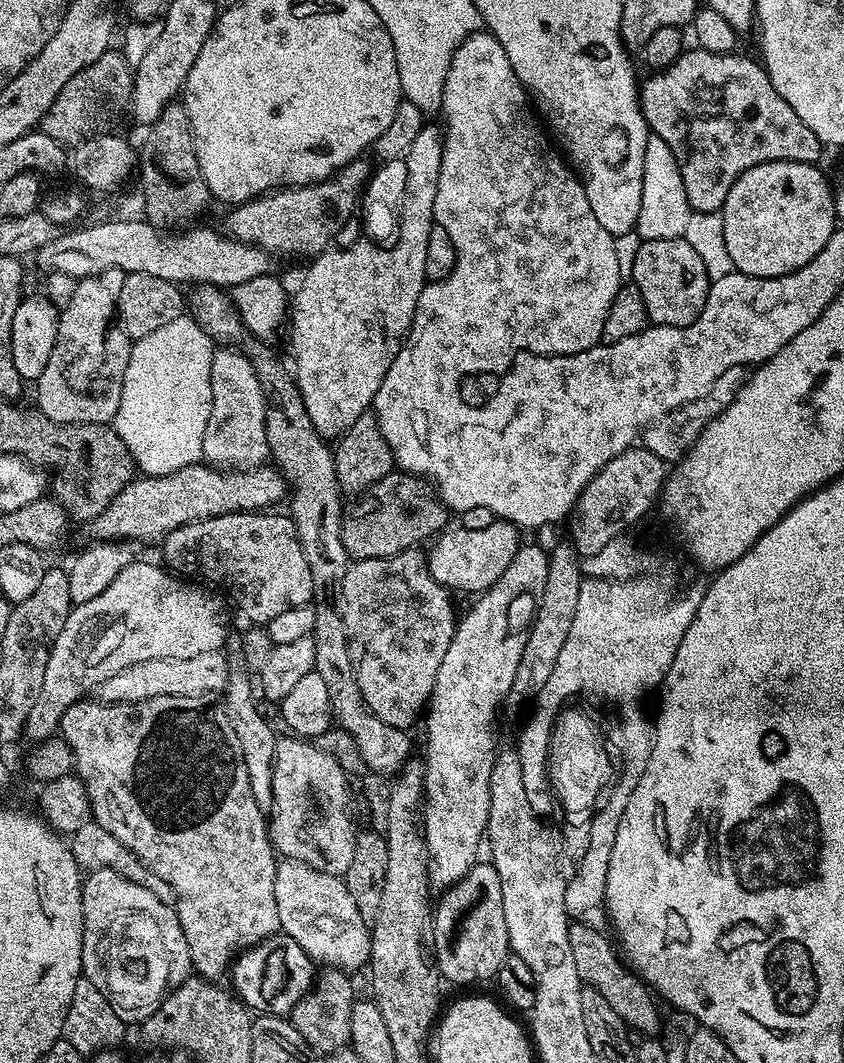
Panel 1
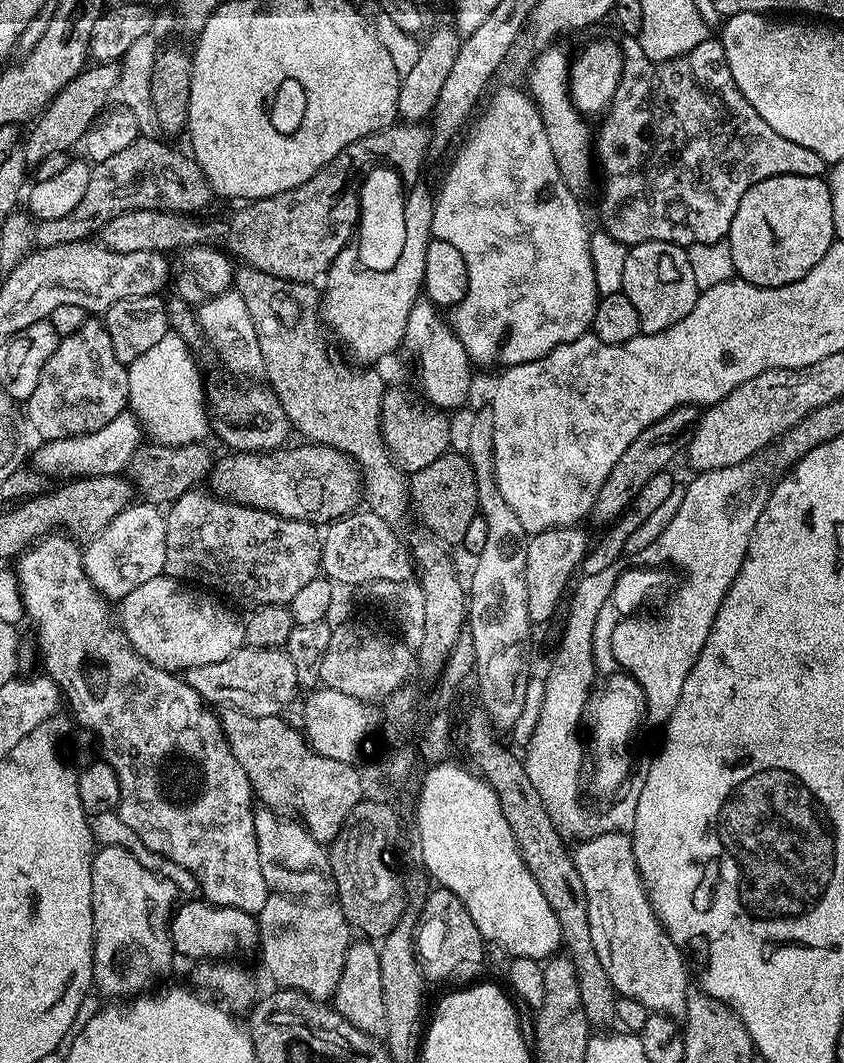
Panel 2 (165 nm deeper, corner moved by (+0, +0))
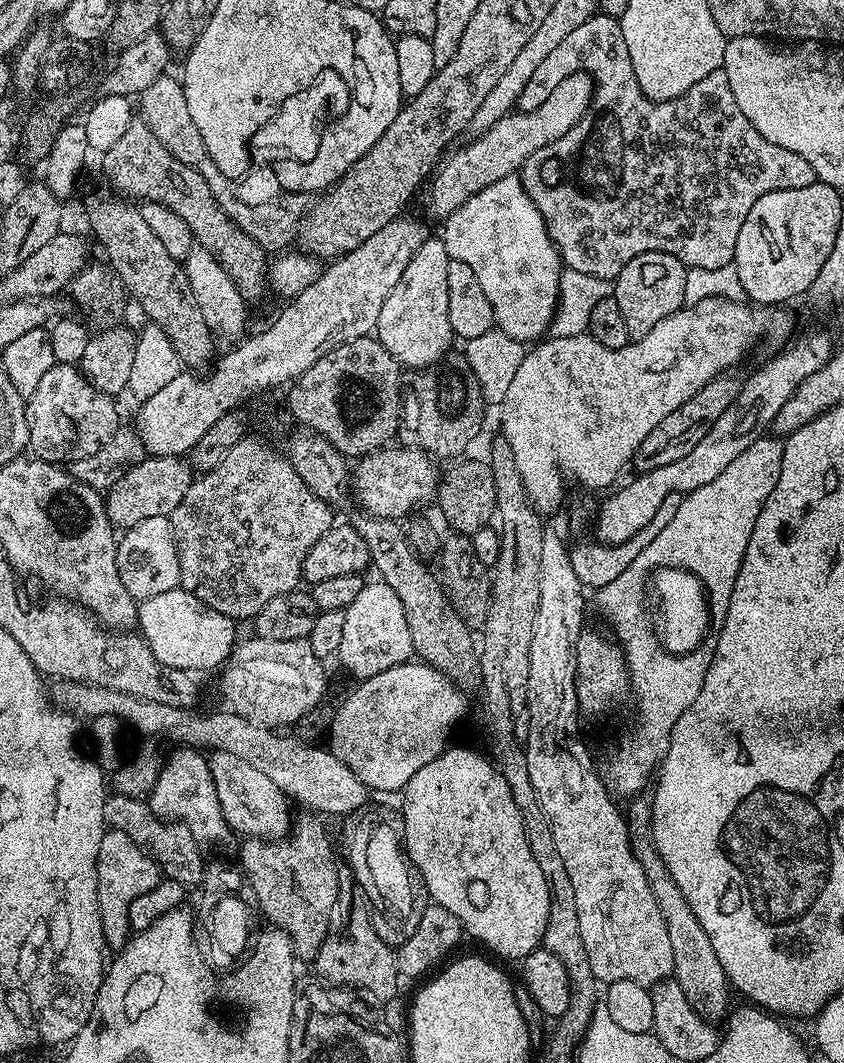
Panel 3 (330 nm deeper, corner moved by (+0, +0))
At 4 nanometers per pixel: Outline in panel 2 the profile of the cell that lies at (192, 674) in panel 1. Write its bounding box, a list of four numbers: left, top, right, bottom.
[182,646,298,716]

